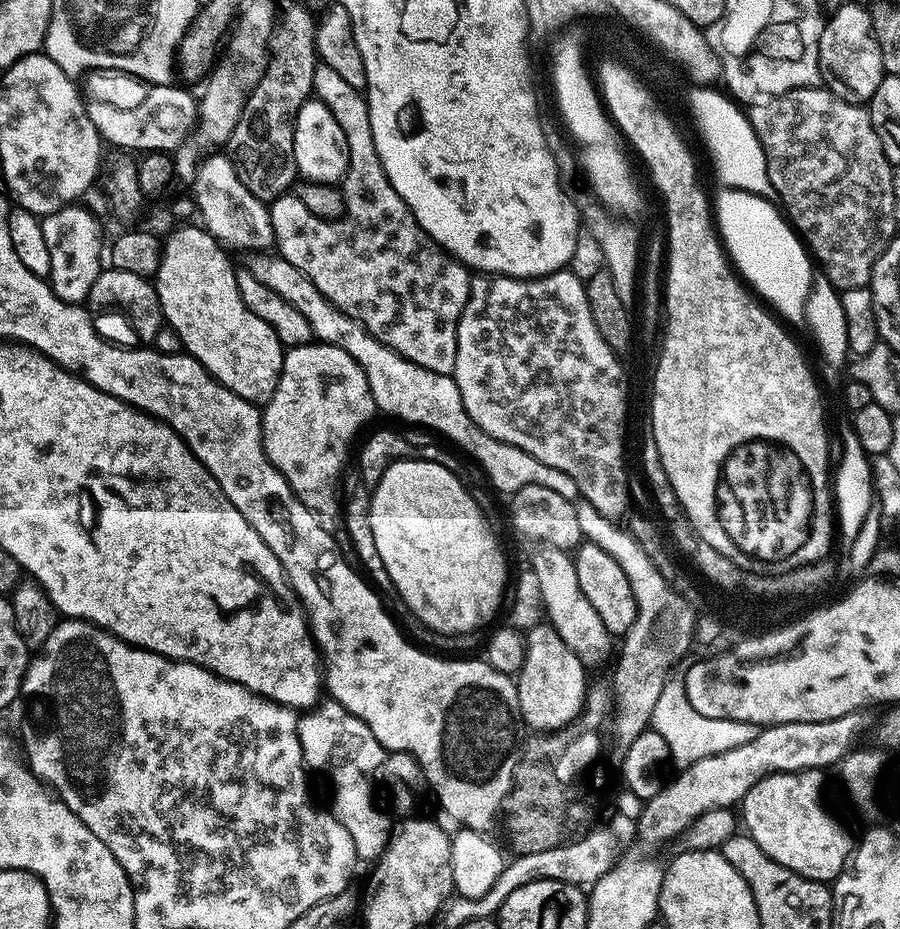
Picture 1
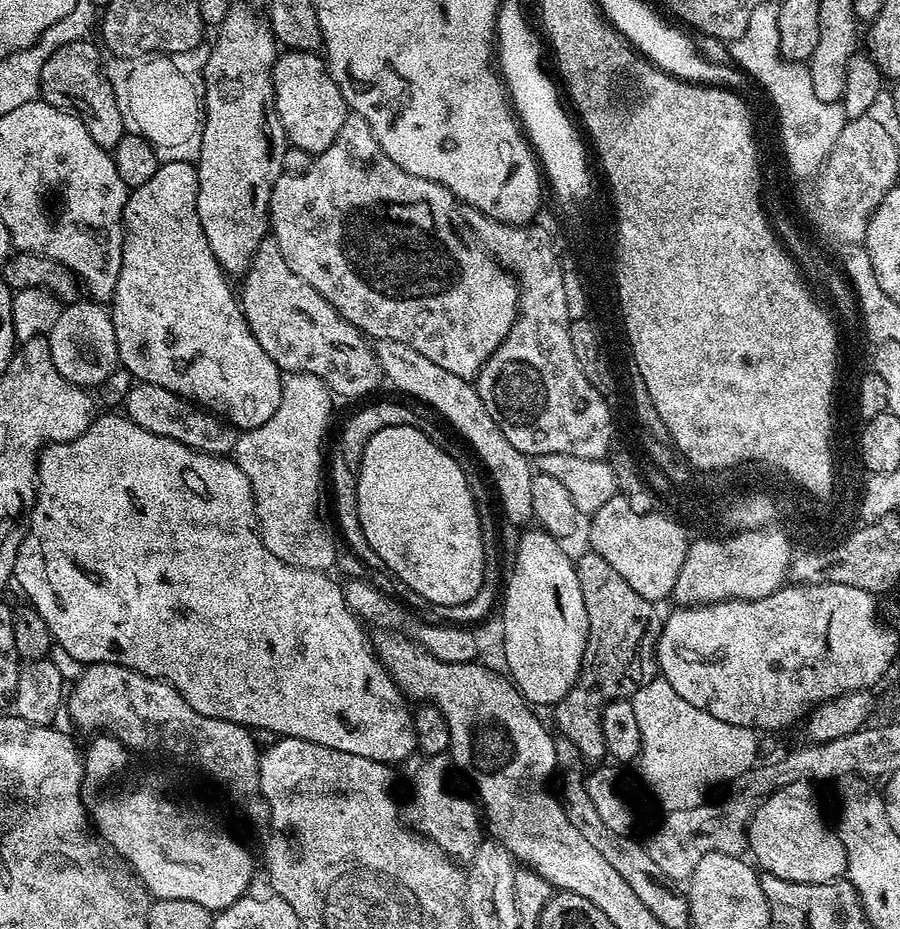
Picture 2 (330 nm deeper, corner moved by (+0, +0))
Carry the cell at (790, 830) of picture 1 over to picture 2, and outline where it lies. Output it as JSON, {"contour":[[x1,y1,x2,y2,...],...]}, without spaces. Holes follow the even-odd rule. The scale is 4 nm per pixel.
{"contour":[[799,780,782,790,778,790,770,798,762,802,757,812,751,813,748,825,748,842,751,855,756,855,755,863,759,865,767,875,777,876,790,882,799,884,825,884,831,880,841,879,848,870,848,855,844,849,844,843,840,840,840,833,824,821,820,813,820,800,811,783]]}

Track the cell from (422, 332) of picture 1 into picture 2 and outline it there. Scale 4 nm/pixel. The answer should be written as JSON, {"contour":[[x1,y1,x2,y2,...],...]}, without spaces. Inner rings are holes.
{"contour":[[349,114,342,122,342,130,338,130,338,138,334,138,332,145,313,159,306,174,282,174,278,177,272,184,268,215,271,239,278,242,278,250,282,250,286,266,290,266,290,270,294,270,294,274,298,274,302,282,310,282,310,286,314,286,318,294,326,297,334,306,334,310,342,314,342,318,346,318,359,332,363,332,365,337,373,341,402,342,402,346,410,346,410,350,418,350,418,354,430,358,434,366,442,366,442,370,450,370,450,374,458,374,458,378,471,381,492,357,494,350,502,346,506,334,510,334,514,326,516,313,520,311,520,290,512,273,501,268,476,241,476,235,464,221,462,205,451,190,433,180,418,178,397,166,394,158,390,158,390,154,382,150,378,138,374,138,374,130,366,122,366,118]]}

